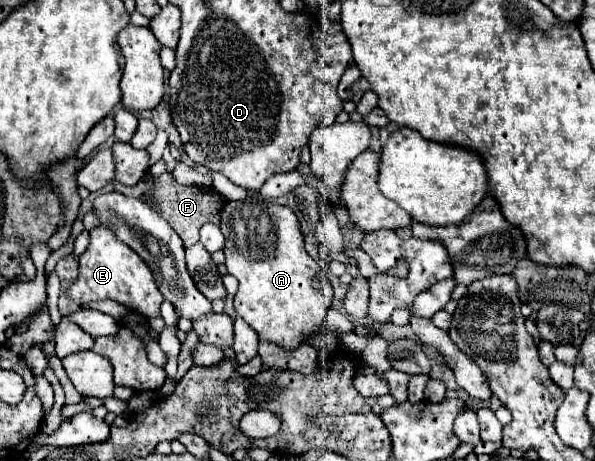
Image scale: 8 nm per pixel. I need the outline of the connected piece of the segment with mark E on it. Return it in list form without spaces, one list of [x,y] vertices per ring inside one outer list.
[[[95,227],[91,233],[91,243],[87,247],[87,251],[79,257],[79,277],[77,281],[69,287],[69,297],[79,303],[81,307],[85,307],[91,301],[99,301],[99,299],[115,299],[119,303],[123,303],[129,309],[139,311],[145,317],[155,317],[159,315],[159,307],[161,307],[161,291],[157,289],[157,283],[153,281],[153,273],[151,269],[145,265],[145,261],[125,243],[121,243],[113,231],[105,229],[105,227]]]

